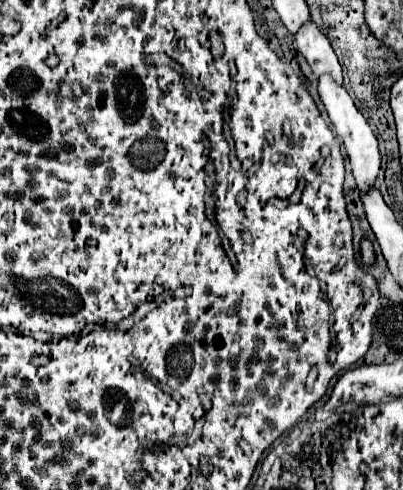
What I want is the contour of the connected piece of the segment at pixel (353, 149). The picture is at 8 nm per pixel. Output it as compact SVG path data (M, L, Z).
M328 75L320 77L318 93L320 93L320 99L322 99L324 107L326 107L326 113L328 113L330 121L332 121L332 125L334 125L336 135L344 143L344 149L348 153L348 159L350 159L350 165L352 165L352 173L354 173L358 191L364 193L364 191L374 189L376 181L378 181L378 173L380 173L380 161L382 161L376 133L372 131L372 127L368 125L368 121L364 119L364 115L356 109L354 101L346 93L346 89L342 85L332 83L332 79L328 79Z

